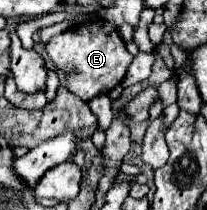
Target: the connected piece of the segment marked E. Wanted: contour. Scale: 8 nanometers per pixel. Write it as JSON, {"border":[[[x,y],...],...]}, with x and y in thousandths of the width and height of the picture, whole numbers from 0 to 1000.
{"border":[[[498,86],[362,114],[324,152],[256,171],[227,200],[227,267],[256,286],[266,324],[314,352],[324,429],[411,486],[478,448],[527,448],[565,400],[594,390],[614,324],[643,295],[643,257],[614,238],[565,124]]]}

